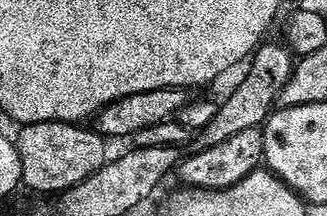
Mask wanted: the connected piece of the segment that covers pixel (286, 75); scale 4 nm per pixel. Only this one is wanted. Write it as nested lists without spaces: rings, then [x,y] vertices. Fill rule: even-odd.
[[[265,42],[256,49],[250,60],[252,69],[249,70],[248,77],[229,94],[225,104],[221,103],[217,107],[214,122],[210,122],[210,126],[199,129],[197,136],[200,137],[194,145],[195,151],[210,150],[210,146],[219,146],[220,143],[226,142],[226,138],[234,138],[234,134],[242,134],[242,130],[261,127],[272,115],[286,82],[292,76],[294,67],[292,49],[283,43],[280,44]]]

